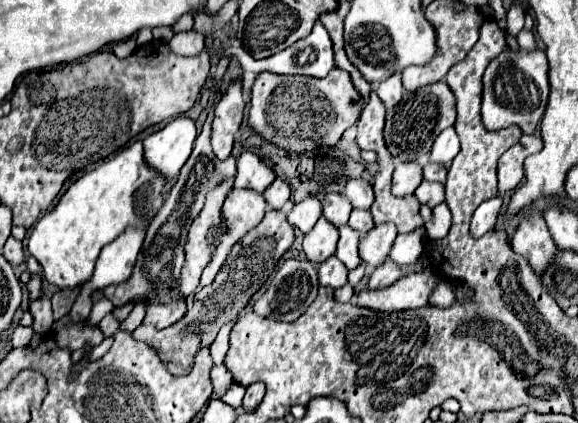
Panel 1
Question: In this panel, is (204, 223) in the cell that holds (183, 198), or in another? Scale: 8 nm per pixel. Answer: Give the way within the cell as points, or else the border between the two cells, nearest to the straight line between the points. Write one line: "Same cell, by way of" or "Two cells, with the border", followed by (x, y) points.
Two cells, with the border (185, 258), (185, 242), (187, 241), (189, 228), (193, 223), (194, 217), (197, 217), (203, 209), (207, 192), (217, 187), (217, 184), (221, 182)

